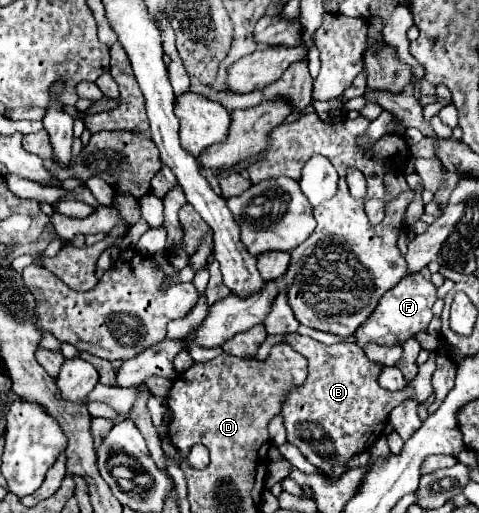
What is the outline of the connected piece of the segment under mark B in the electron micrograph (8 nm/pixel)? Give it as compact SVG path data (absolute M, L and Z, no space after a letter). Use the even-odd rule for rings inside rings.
M287 334L285 342L299 350L309 362L309 378L303 386L291 390L283 404L281 416L287 428L287 442L295 444L301 454L327 478L339 478L349 470L349 460L355 454L369 450L385 430L387 418L395 406L405 400L425 402L431 396L431 376L435 372L435 358L431 356L425 366L419 368L415 380L403 390L389 392L377 382L381 364L371 362L365 352L355 344L325 346L309 336Z

